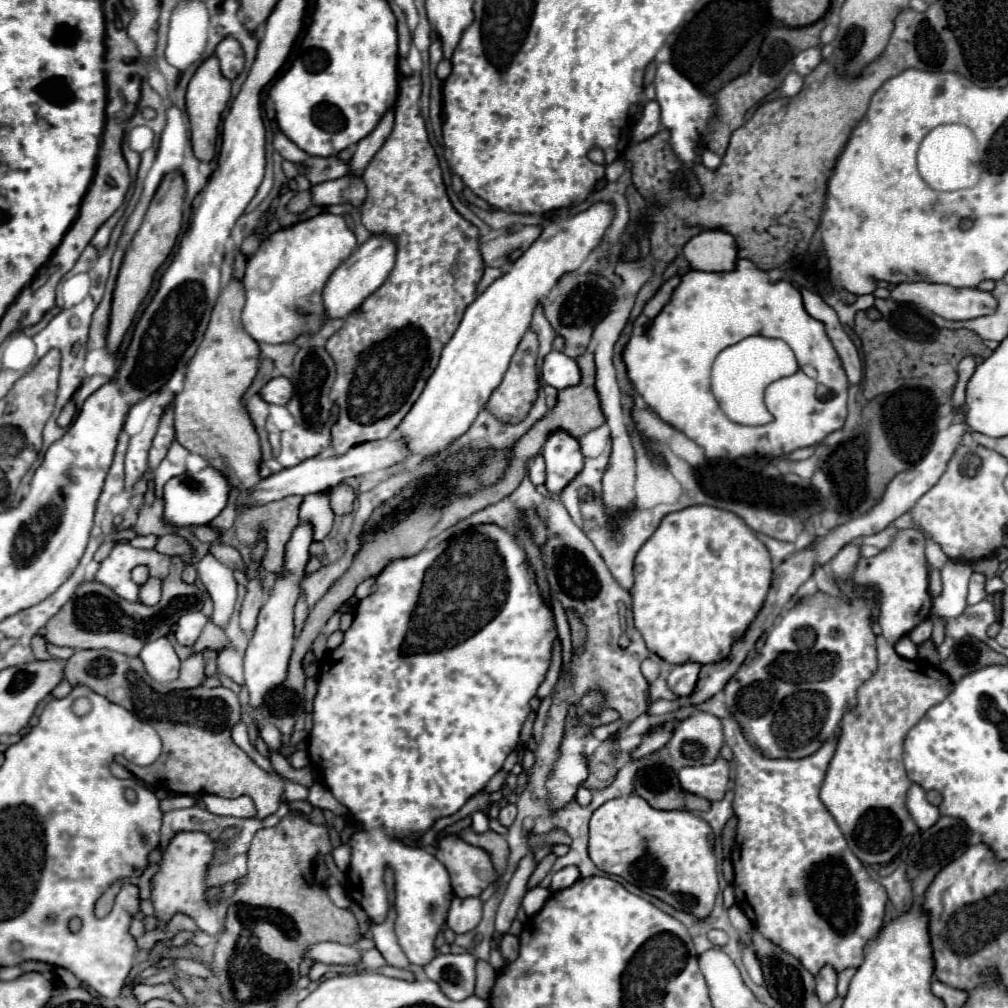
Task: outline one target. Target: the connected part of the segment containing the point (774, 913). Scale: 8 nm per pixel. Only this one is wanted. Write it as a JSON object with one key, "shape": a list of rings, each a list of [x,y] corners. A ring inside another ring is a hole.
{"shape":[[[725,718],[723,728],[725,744],[733,750],[737,764],[733,810],[739,824],[731,852],[737,906],[741,906],[745,916],[765,938],[795,956],[811,974],[817,974],[825,964],[831,964],[837,972],[861,966],[865,946],[877,938],[883,926],[887,892],[867,874],[865,866],[849,850],[837,822],[819,800],[819,788],[837,740],[827,740],[821,750],[809,758],[767,758],[745,740],[733,718]],[[791,890],[795,890],[795,900],[787,900],[787,892]]]}

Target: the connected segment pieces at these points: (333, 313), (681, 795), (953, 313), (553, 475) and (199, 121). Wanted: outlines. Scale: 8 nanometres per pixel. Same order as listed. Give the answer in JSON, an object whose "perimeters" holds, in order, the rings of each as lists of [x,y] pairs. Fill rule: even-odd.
{"perimeters":[[[[371,236],[365,244],[361,244],[329,278],[325,284],[325,290],[321,294],[323,298],[323,308],[325,320],[337,320],[337,318],[347,318],[353,310],[361,306],[361,302],[373,294],[389,276],[391,268],[395,264],[395,244],[391,238],[385,236]]],[[[645,766],[643,770],[639,770],[637,778],[635,778],[635,790],[633,792],[637,796],[645,798],[649,802],[649,806],[653,806],[655,810],[691,810],[691,812],[709,810],[709,800],[679,788],[677,774],[673,770],[669,770],[667,766]]],[[[931,282],[897,284],[891,290],[891,298],[897,302],[911,302],[911,304],[923,306],[923,308],[935,312],[937,316],[941,316],[945,320],[969,320],[969,318],[985,316],[985,314],[991,314],[997,306],[991,292],[981,292],[977,288],[953,288],[947,284],[931,284]]],[[[563,430],[553,432],[545,446],[543,458],[547,464],[547,480],[545,486],[549,496],[559,496],[565,486],[583,470],[583,456],[579,450],[579,442]]],[[[211,54],[203,64],[195,70],[189,86],[187,86],[187,96],[185,96],[185,110],[189,116],[189,126],[191,126],[191,144],[193,152],[199,160],[213,160],[215,156],[215,142],[217,142],[217,128],[221,122],[221,114],[231,98],[231,82],[221,74],[217,56]]]]}

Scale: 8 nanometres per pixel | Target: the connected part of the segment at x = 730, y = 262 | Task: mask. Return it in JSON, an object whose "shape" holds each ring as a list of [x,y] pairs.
{"shape":[[[705,230],[683,246],[683,256],[695,270],[729,272],[735,268],[737,242],[723,230]]]}

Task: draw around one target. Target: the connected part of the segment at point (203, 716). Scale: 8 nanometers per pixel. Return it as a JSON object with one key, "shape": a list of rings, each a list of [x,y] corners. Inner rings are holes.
{"shape":[[[77,650],[65,662],[65,678],[71,686],[85,684],[93,692],[109,698],[109,702],[123,706],[139,720],[153,726],[161,740],[163,752],[157,762],[137,766],[117,756],[115,762],[125,766],[131,774],[153,788],[165,788],[175,794],[217,794],[221,798],[249,796],[257,808],[257,820],[277,812],[285,780],[275,772],[261,770],[237,744],[231,740],[231,728],[241,720],[241,704],[237,694],[229,688],[189,688],[169,690],[153,682],[139,658],[129,658],[113,650]]]}

